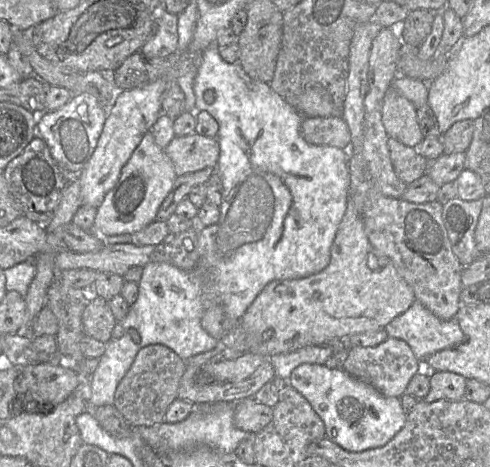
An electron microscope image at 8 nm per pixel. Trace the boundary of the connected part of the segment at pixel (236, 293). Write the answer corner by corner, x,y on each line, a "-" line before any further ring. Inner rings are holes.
215,41
200,54
198,57
197,73
193,83
196,96
195,111
208,112
219,125
216,139
219,143
220,152
216,171
219,173
223,185
222,201
219,206
219,220
213,225
199,227
199,244
203,249
203,256
218,271
218,291
220,292
226,315
230,319
241,320
257,295
268,283
274,280
291,280
308,277
321,272
328,266
331,257
331,247
347,208
350,187
349,152
337,147
316,146
307,143
300,133
304,117
274,92
268,83
250,78
239,63
230,64
224,61
220,56
220,49
-
207,89
212,89
216,93
216,98
212,103
206,103
203,98
203,94

